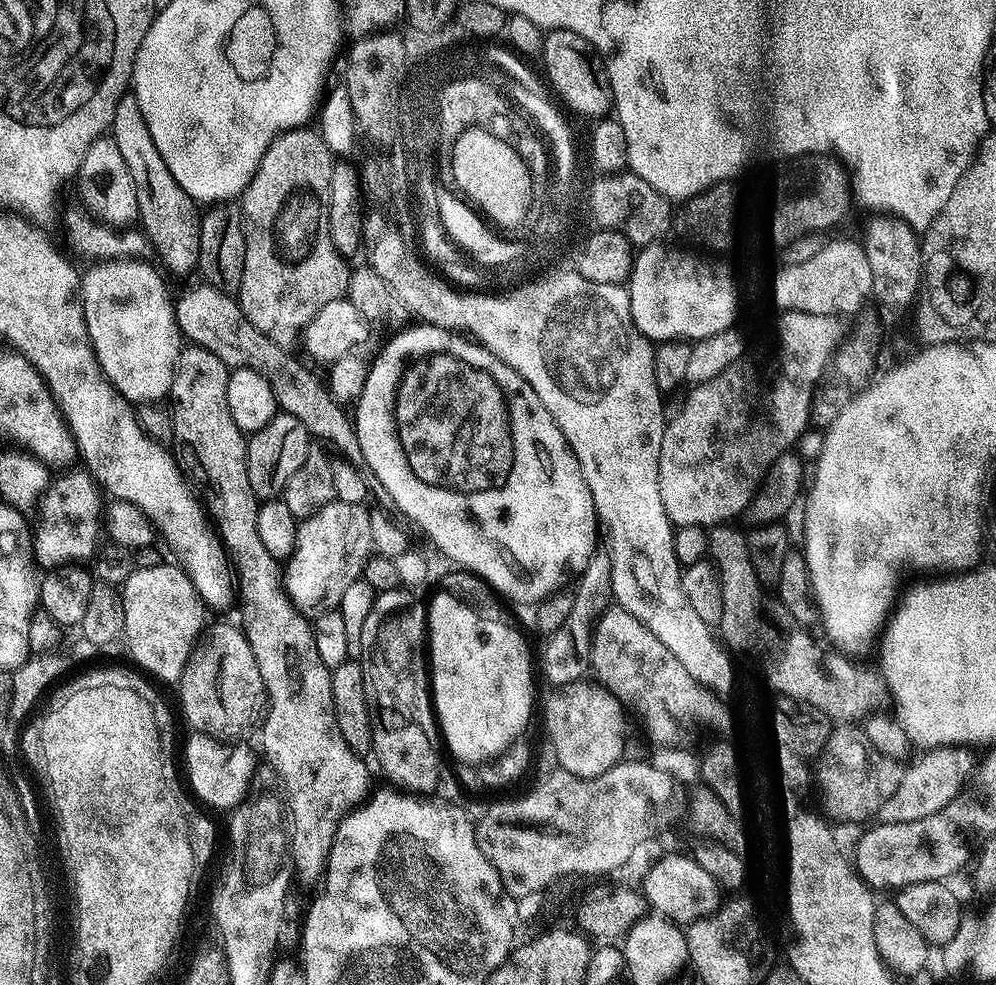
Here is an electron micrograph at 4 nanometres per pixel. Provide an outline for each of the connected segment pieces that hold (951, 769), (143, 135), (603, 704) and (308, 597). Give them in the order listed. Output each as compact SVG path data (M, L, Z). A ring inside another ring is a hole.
M964 746L939 747L925 751L925 756L917 764L909 763L909 768L897 779L896 788L888 796L888 801L880 805L879 819L889 824L918 822L946 807L965 791L973 775L974 764L972 768L972 756L968 752L971 751Z
M126 94L118 102L118 106L114 106L114 118L110 129L110 139L114 142L114 146L118 146L118 150L122 153L122 158L126 161L126 167L130 169L130 178L134 178L134 194L138 194L138 210L140 218L139 227L144 227L144 232L148 235L148 240L152 243L154 251L160 255L160 260L173 272L176 276L184 276L188 271L195 269L200 263L200 217L201 209L198 207L197 201L190 198L190 194L186 194L186 190L182 190L182 186L178 186L178 182L174 182L174 174L170 174L170 170L166 166L166 162L162 162L162 154L158 154L158 146L154 146L154 138L150 138L150 126L146 126L146 118L142 118L142 106L138 106L138 98L134 94Z
M568 682L552 690L544 704L544 728L561 769L575 776L594 778L621 763L624 752L624 716L619 701L596 682Z
M335 499L332 503L322 506L322 510L318 510L310 518L299 521L296 526L296 545L292 551L292 557L289 558L282 568L282 575L284 577L284 590L288 593L290 599L292 599L292 605L294 605L304 616L309 618L315 618L339 609L342 602L342 594L346 594L346 590L350 586L350 582L361 579L364 564L368 561L368 557L373 555L374 549L372 547L372 539L370 538L370 511L363 503L351 504L350 502Z

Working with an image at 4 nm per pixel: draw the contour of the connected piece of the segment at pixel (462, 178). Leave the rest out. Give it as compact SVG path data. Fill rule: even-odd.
M469 128L456 140L451 158L450 176L456 179L455 187L493 225L500 224L501 229L511 228L516 222L521 222L522 214L531 201L531 174L527 163L519 151L510 145L508 140L486 130Z

